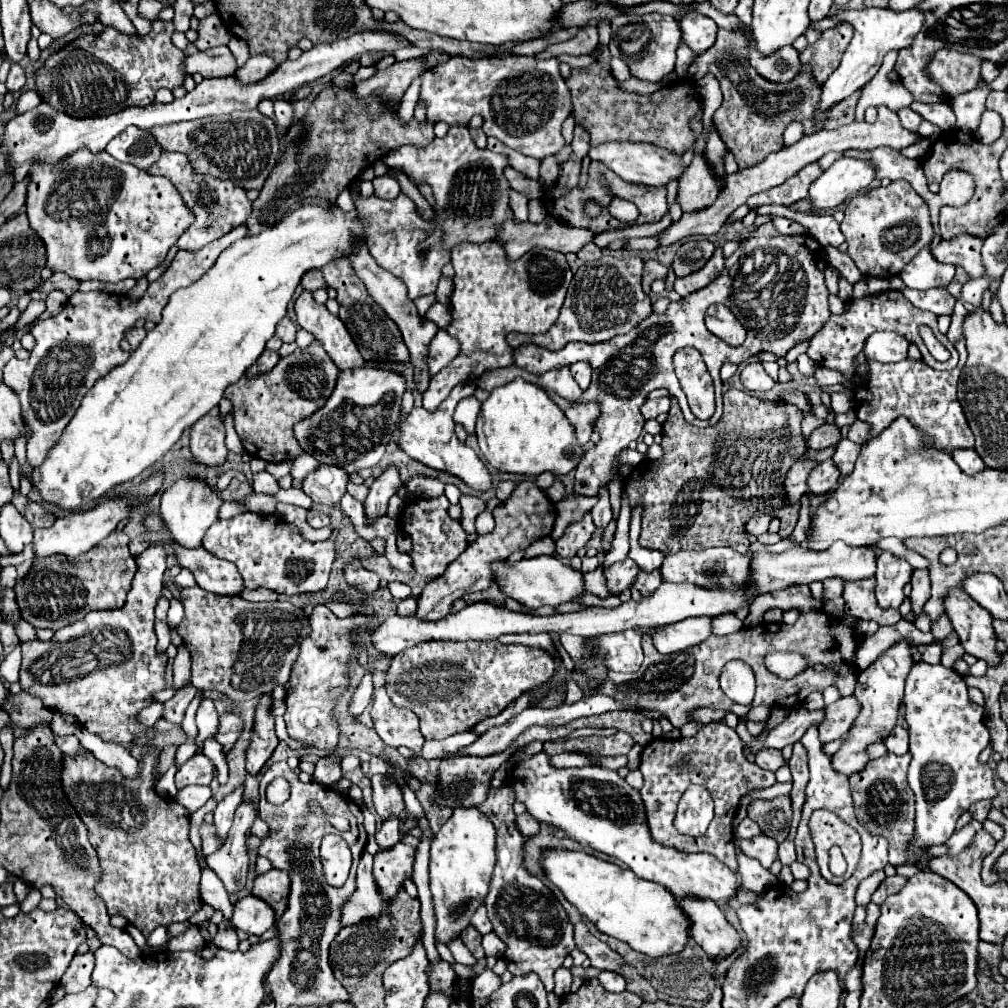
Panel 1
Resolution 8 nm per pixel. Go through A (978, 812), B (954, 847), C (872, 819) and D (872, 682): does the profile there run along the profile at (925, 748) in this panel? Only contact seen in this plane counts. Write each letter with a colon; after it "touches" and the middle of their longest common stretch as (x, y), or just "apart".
A: touches (976, 802)
B: touches (951, 835)
C: touches (907, 781)
D: touches (904, 686)

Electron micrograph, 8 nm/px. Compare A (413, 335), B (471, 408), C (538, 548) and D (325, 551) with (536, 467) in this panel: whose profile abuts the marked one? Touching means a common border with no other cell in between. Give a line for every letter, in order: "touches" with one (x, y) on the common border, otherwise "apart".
A: apart
B: touches (476, 419)
C: apart
D: apart

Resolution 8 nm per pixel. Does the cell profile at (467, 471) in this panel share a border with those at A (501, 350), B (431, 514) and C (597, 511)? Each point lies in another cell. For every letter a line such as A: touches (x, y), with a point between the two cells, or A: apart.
A: touches (447, 396)
B: apart
C: apart

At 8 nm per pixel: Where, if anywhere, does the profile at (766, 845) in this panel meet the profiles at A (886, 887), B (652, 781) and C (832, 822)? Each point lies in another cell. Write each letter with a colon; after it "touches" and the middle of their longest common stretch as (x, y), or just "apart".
A: apart
B: touches (734, 842)
C: apart

